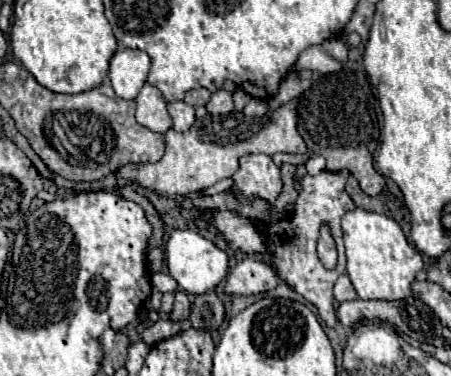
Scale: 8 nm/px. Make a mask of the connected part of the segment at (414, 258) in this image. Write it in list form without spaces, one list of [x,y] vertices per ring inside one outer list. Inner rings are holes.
[[[362,208],[342,216],[346,272],[362,300],[402,300],[410,292],[410,282],[422,270],[422,256],[408,244],[400,224],[384,214]]]

